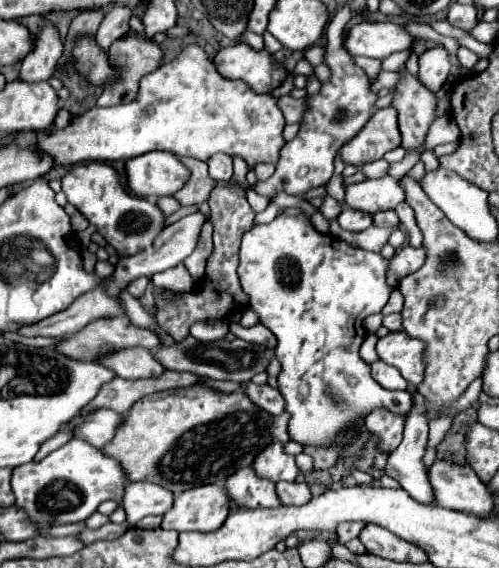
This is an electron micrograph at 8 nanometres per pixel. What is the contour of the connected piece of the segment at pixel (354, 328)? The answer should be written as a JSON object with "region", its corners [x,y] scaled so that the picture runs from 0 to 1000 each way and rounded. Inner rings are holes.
{"region":[[[557,379],[545,393],[509,396],[489,414],[481,435],[477,491],[521,569],[533,572],[557,597],[553,629],[565,643],[557,678],[565,699],[573,702],[573,724],[581,731],[577,766],[585,776],[609,787],[677,783],[685,794],[721,766],[717,759],[701,762],[701,752],[749,720],[782,720],[786,727],[802,731],[826,717],[822,692],[766,685],[766,678],[758,678],[758,671],[749,671],[741,660],[741,643],[725,636],[717,621],[733,597],[725,565],[733,555],[762,551],[782,523],[774,474],[778,460],[762,445],[699,435],[697,428],[669,421],[665,414],[637,410],[613,379]]]}

